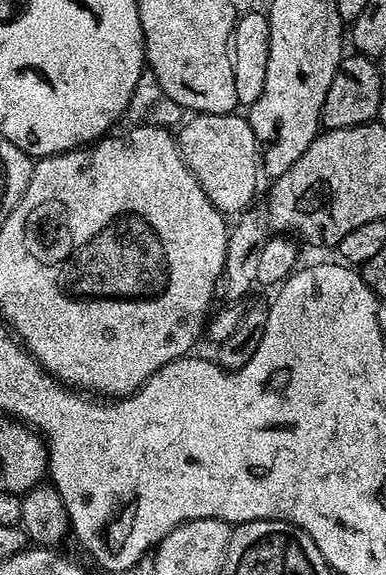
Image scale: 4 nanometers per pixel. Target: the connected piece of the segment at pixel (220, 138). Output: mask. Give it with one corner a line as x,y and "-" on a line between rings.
190,115
180,125
176,138
185,165
191,174
195,174
199,186
203,186
207,198
211,198
217,209
226,214
240,214
254,203
252,200
257,192
257,175
260,177
263,172
262,147
244,115

